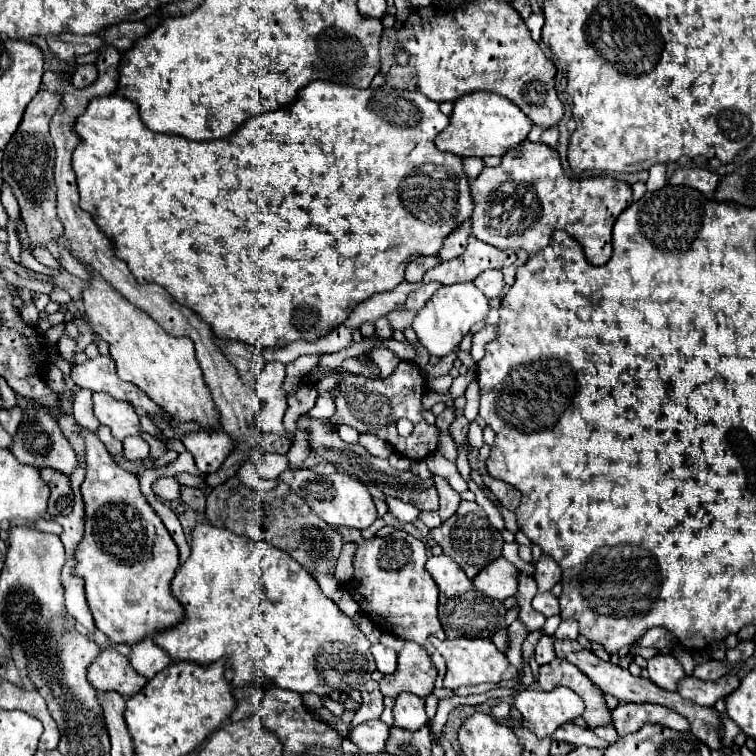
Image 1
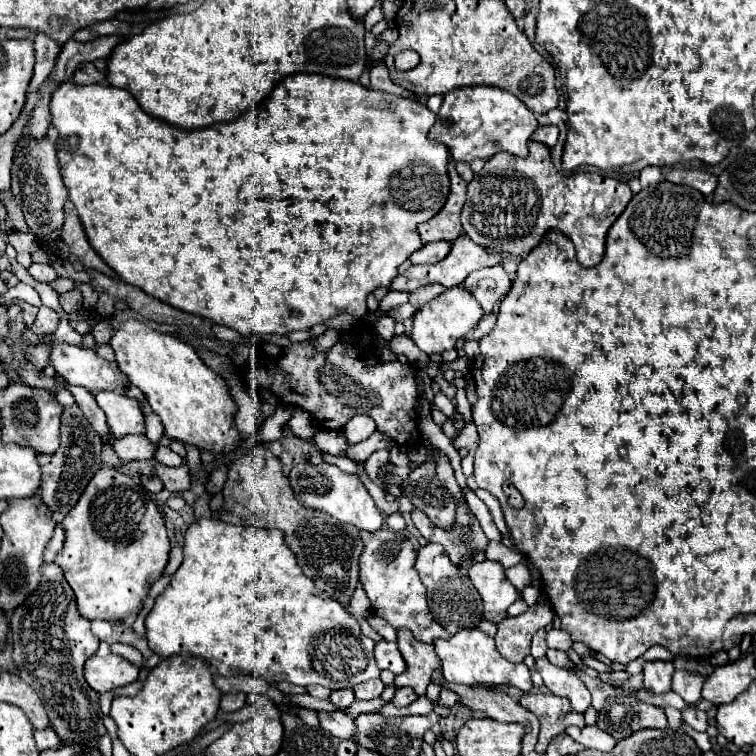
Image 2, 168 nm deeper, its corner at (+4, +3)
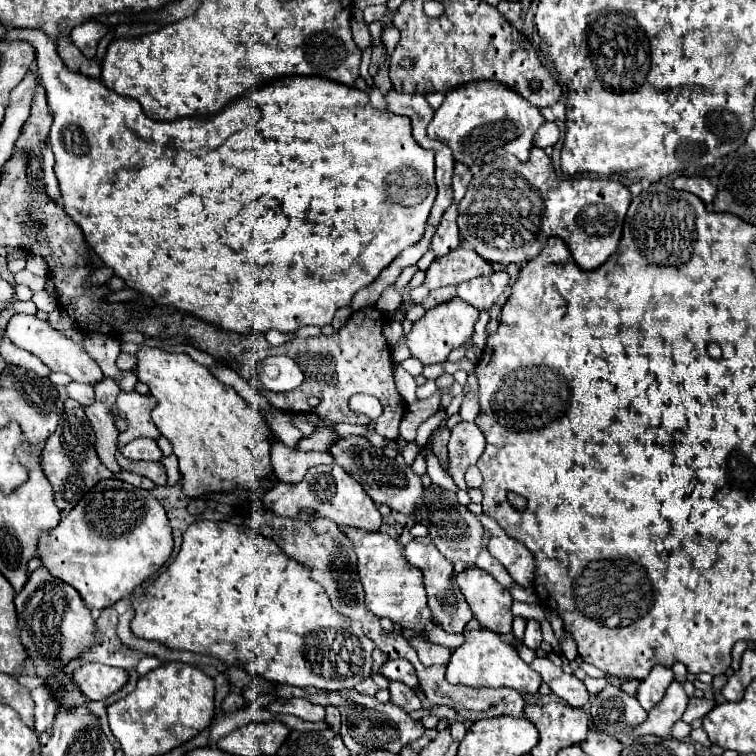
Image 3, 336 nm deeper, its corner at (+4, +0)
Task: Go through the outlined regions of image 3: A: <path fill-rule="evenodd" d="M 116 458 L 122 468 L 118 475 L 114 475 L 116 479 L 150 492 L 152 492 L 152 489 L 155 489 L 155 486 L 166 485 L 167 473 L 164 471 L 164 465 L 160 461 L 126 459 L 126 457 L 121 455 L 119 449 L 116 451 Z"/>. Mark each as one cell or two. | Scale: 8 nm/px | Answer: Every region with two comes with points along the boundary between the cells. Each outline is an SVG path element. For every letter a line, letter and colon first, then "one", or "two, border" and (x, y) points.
A: two, border (122, 470), (146, 476), (155, 485)

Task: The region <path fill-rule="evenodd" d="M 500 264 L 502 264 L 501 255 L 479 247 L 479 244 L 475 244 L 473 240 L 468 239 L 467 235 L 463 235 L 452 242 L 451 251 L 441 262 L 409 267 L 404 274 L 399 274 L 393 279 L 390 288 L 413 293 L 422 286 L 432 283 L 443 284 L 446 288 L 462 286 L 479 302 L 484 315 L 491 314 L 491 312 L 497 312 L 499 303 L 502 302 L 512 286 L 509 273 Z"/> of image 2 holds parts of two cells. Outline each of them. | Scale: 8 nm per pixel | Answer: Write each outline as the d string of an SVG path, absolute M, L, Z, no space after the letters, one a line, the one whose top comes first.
M463 235L452 242L451 251L449 251L449 254L447 254L446 258L443 258L441 262L409 267L404 274L399 274L393 279L390 288L408 293L413 293L422 286L427 286L432 283L443 284L446 288L451 288L453 286L460 286L462 281L467 279L467 276L469 276L471 272L500 264L502 264L501 255L496 254L496 252L487 251L486 248L479 247L479 244L475 244L473 240L468 239L467 235Z
M502 265L482 268L471 272L460 286L465 288L479 302L483 314L497 312L497 307L512 286L509 273Z

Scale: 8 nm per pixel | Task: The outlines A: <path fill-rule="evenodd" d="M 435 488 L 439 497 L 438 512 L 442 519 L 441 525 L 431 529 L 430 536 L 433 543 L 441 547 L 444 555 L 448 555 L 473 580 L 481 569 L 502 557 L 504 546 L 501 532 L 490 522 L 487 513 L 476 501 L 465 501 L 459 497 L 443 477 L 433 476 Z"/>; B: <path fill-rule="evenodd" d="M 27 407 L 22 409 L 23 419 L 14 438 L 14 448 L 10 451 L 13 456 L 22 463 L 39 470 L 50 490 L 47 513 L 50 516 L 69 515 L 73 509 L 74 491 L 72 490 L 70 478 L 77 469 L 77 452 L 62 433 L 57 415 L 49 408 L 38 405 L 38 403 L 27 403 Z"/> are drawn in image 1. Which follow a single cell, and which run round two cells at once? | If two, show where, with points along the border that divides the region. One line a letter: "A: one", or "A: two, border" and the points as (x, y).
A: two, border (462, 501), (456, 511), (442, 521)
B: two, border (40, 472), (46, 468), (54, 469), (69, 478)

